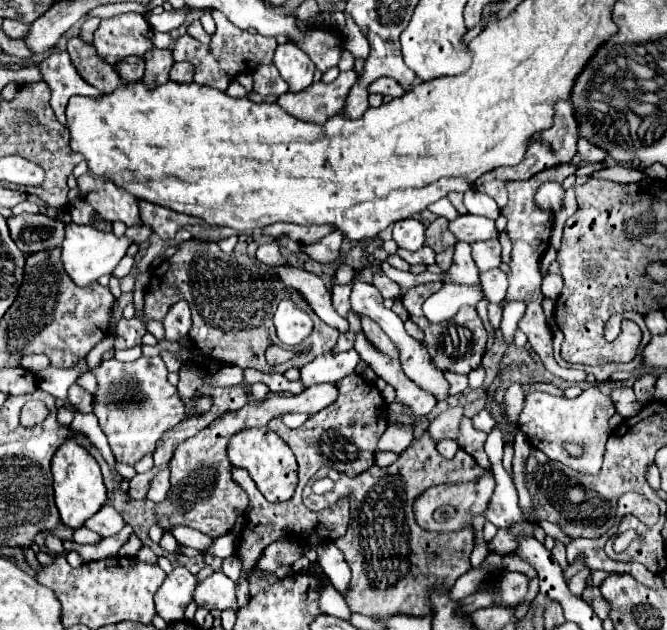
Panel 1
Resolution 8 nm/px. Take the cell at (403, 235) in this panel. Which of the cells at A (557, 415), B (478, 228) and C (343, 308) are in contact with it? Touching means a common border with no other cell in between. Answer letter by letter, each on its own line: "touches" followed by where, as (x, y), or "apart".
A: apart
B: apart
C: apart

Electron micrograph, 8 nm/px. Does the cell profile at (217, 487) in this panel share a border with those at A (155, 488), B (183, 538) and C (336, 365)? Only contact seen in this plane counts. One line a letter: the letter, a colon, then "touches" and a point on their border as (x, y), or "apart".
A: touches (169, 485)
B: touches (193, 529)
C: touches (319, 383)

